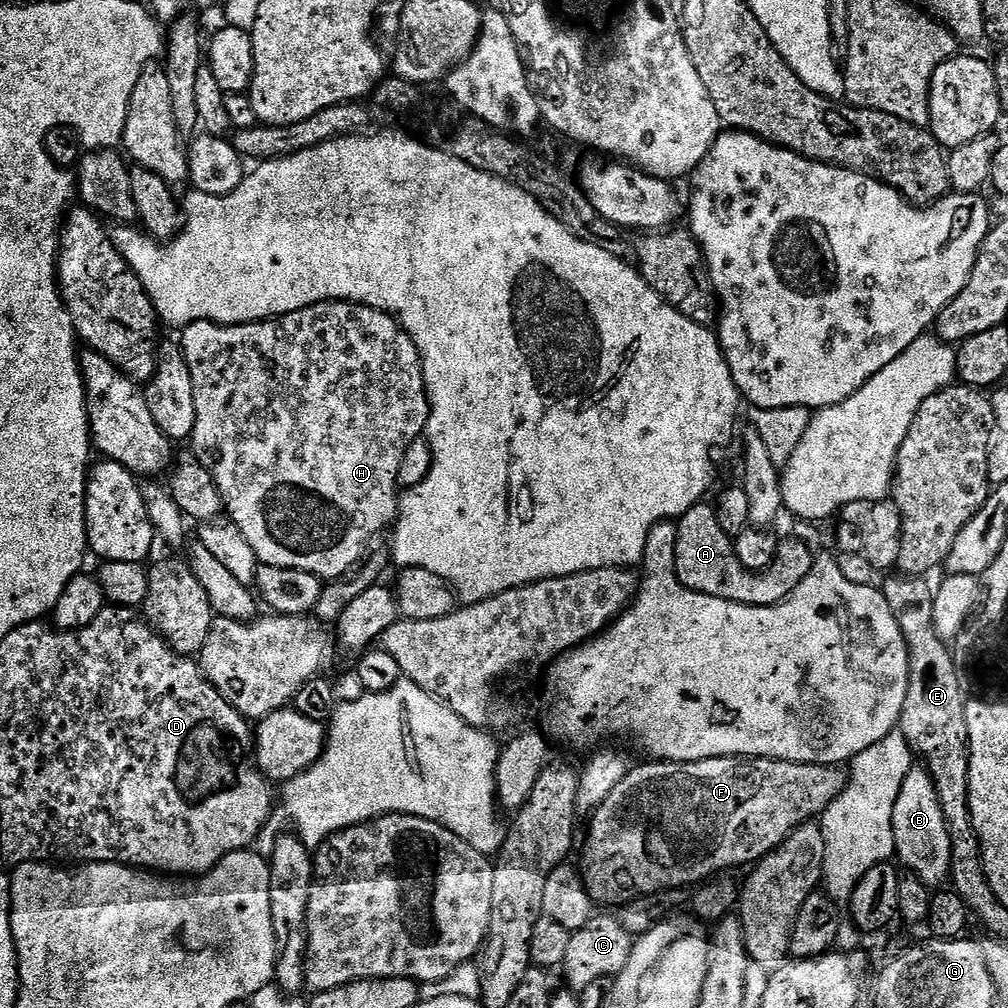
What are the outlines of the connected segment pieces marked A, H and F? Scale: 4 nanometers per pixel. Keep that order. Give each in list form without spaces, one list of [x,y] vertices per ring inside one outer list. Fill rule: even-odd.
[[[701,502],[688,509],[679,517],[678,538],[674,542],[676,557],[676,577],[690,590],[710,594],[739,604],[749,604],[755,608],[768,608],[772,604],[781,604],[805,578],[812,573],[814,559],[813,545],[797,538],[780,540],[780,551],[774,562],[763,572],[751,572],[736,553],[733,537],[722,530],[716,517],[715,507],[711,503]]]
[[[325,300],[322,304],[311,304],[309,308],[287,312],[285,316],[271,320],[256,320],[253,324],[215,324],[209,320],[199,320],[183,329],[182,336],[182,351],[190,366],[190,378],[194,378],[194,430],[190,437],[190,448],[213,475],[227,515],[232,515],[229,516],[231,523],[235,524],[246,542],[254,546],[254,554],[261,565],[309,571],[324,582],[335,582],[347,577],[365,559],[364,551],[368,543],[397,523],[402,507],[398,492],[396,496],[400,467],[404,464],[408,447],[419,436],[421,439],[428,427],[428,415],[432,407],[428,405],[424,361],[420,358],[412,335],[396,317],[386,312],[368,308],[365,304]]]
[[[719,756],[709,760],[698,762],[647,762],[641,768],[633,767],[626,778],[614,788],[612,793],[599,803],[588,832],[588,841],[584,844],[584,864],[582,863],[582,875],[588,893],[597,905],[616,904],[623,905],[630,900],[639,900],[642,896],[650,896],[653,892],[665,890],[684,890],[687,884],[699,885],[717,874],[724,874],[727,868],[736,868],[739,864],[755,865],[765,856],[775,851],[788,836],[791,836],[801,824],[812,822],[828,808],[828,804],[834,802],[836,796],[842,794],[848,785],[849,773],[840,766],[827,764],[795,764],[785,760],[766,760],[763,758],[745,758],[742,756]]]

